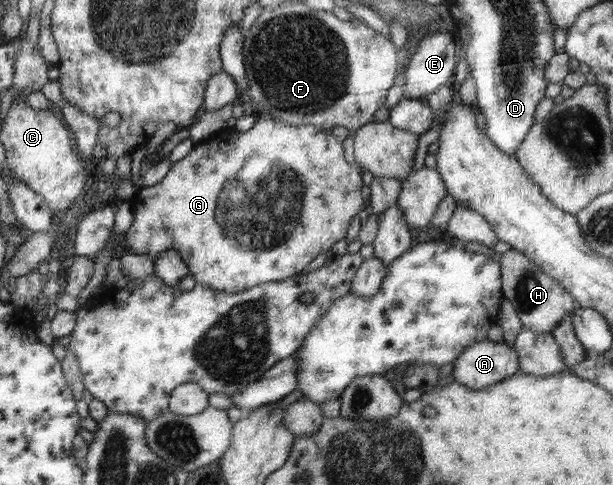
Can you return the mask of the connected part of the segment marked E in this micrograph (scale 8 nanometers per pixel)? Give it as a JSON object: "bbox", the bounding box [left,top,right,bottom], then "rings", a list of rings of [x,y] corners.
{"bbox":[404,33,458,99],"rings":[[[440,33],[428,35],[418,44],[418,50],[412,56],[406,68],[406,82],[404,83],[404,98],[422,99],[432,95],[442,85],[453,81],[458,62],[458,42],[452,34]]]}

